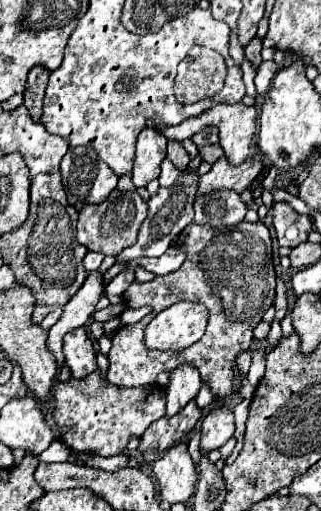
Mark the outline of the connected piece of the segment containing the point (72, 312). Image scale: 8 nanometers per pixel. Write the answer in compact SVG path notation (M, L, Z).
M98 271L90 273L84 281L84 285L78 289L78 293L64 305L62 317L50 327L46 347L56 357L58 365L64 365L64 353L62 353L62 339L68 331L82 327L96 311L96 303L102 295L102 275Z

